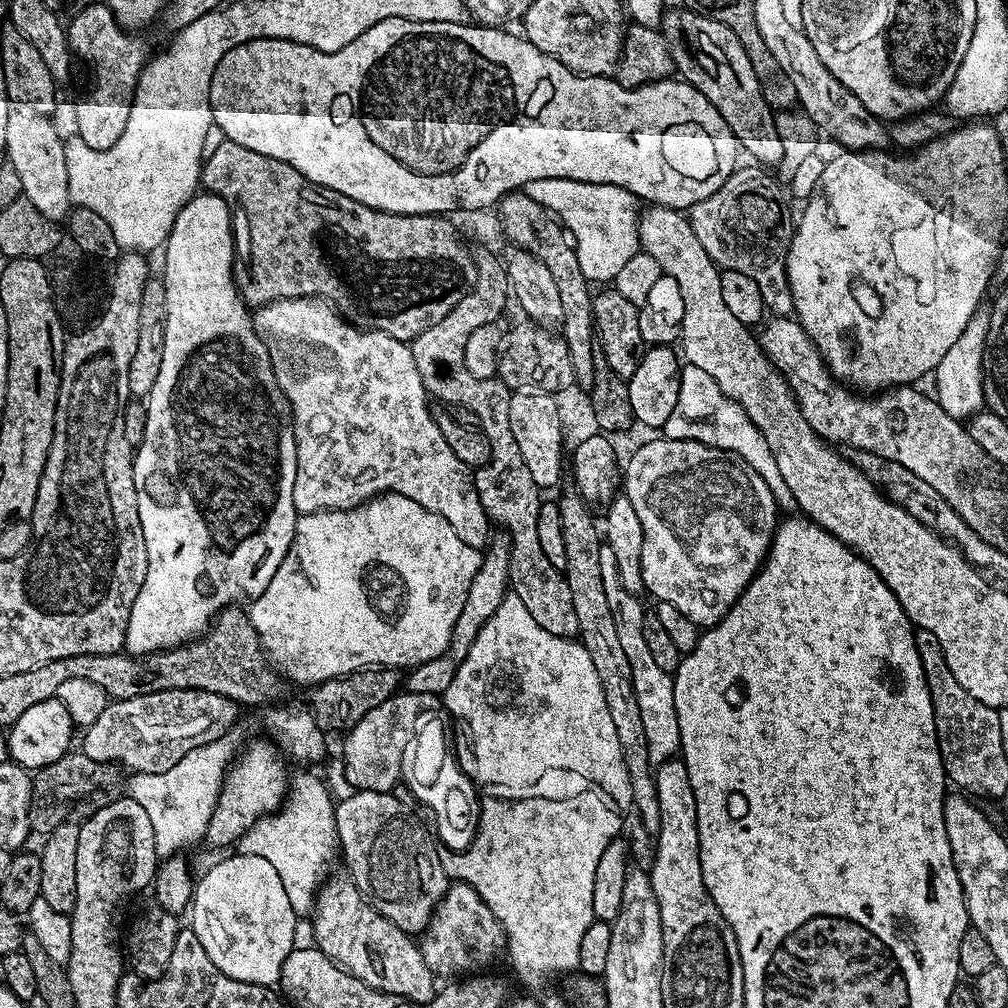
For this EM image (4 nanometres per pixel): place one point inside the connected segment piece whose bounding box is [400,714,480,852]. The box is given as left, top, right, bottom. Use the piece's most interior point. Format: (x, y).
(434, 777)

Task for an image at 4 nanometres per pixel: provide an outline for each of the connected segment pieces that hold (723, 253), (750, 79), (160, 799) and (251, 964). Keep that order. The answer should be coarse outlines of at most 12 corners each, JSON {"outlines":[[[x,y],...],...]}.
{"outlines":[[[737,167],[687,213],[717,268],[793,311],[794,216],[771,171]],[[670,8],[679,75],[722,114],[757,165],[786,140],[734,30]],[[198,746],[126,792],[150,814],[156,851],[203,841],[238,747]],[[265,858],[197,879],[190,926],[210,962],[272,986],[297,912]]]}

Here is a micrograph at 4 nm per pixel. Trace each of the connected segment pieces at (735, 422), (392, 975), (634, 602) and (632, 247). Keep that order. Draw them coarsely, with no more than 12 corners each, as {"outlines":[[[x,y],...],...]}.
{"outlines":[[[698,366],[680,369],[663,439],[736,452],[785,513],[797,506],[746,410]],[[347,875],[325,879],[315,947],[366,986],[423,1006],[419,943]],[[601,547],[606,602],[630,662],[650,762],[680,752],[673,673],[650,655],[645,605]],[[542,178],[530,198],[556,216],[588,281],[615,281],[641,251],[624,188]]]}

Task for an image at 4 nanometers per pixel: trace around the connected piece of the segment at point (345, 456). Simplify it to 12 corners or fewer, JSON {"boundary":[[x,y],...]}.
{"boundary":[[315,296],[252,312],[297,513],[397,492],[490,521],[403,339]]}

